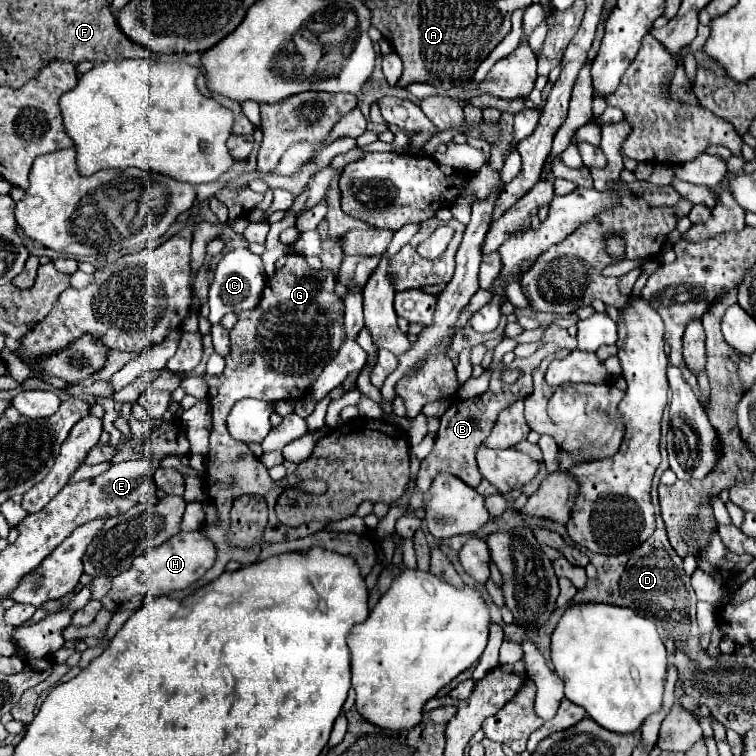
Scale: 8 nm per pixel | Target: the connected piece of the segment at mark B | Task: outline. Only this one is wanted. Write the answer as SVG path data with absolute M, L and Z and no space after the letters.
M552 324L552 326L548 326L548 330L544 334L544 344L530 358L522 358L522 360L516 358L512 362L512 368L514 370L518 368L522 372L520 378L514 384L504 384L502 382L502 370L506 370L504 364L500 364L500 366L490 364L490 368L492 368L490 388L482 396L476 396L472 400L454 400L454 404L440 418L440 430L438 430L436 444L432 448L432 452L420 464L420 472L418 472L418 480L416 480L416 486L418 486L420 492L426 492L430 488L430 482L434 480L434 476L438 472L450 472L450 474L458 476L460 480L464 480L472 488L476 488L482 482L482 474L478 472L476 458L474 458L476 448L486 440L486 436L490 436L490 430L492 430L500 410L506 408L508 404L516 402L518 398L526 398L532 392L532 370L538 368L540 360L544 360L548 354L552 354L560 348L574 350L576 348L576 338L570 338L564 328L558 328L558 326Z

